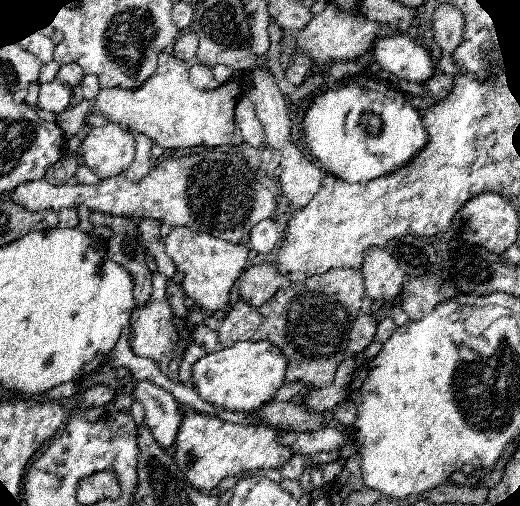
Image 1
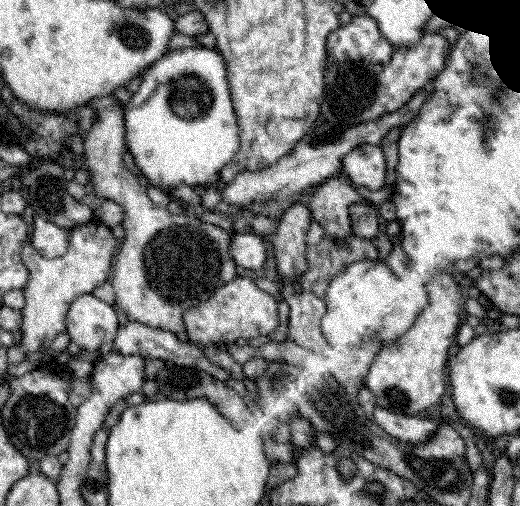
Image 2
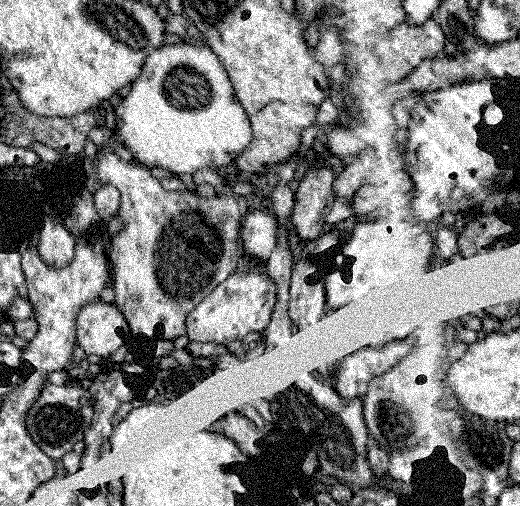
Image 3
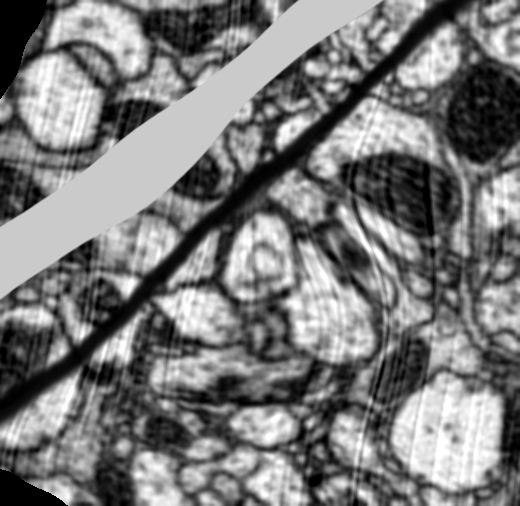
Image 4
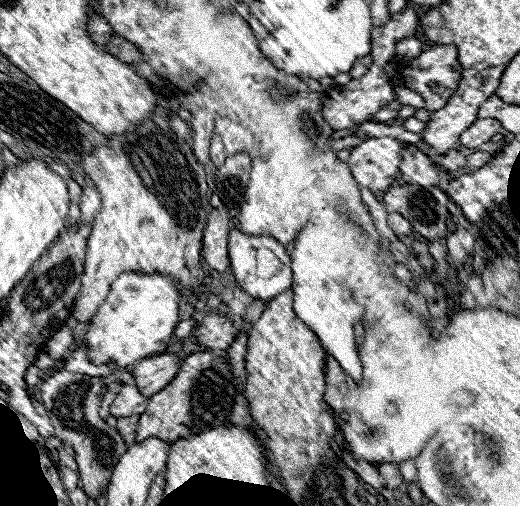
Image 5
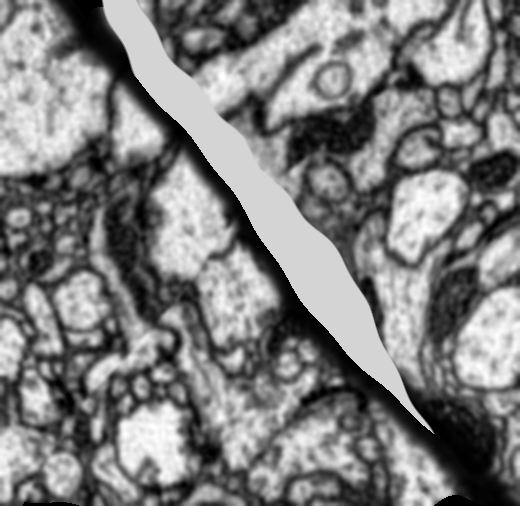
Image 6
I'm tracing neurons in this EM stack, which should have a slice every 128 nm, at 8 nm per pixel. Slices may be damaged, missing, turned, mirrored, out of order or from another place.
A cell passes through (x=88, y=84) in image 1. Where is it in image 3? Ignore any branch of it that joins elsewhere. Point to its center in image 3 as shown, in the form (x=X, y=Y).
(x=22, y=309)

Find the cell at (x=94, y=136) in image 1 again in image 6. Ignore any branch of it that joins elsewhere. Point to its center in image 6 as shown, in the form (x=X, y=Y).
(x=77, y=296)

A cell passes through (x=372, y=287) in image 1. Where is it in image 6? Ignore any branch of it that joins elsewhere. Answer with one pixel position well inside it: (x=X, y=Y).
(x=459, y=133)

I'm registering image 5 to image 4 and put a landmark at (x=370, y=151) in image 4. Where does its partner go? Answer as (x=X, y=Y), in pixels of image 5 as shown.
(x=153, y=200)

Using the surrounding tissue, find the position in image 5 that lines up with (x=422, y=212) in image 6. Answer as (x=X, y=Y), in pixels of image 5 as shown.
(x=126, y=338)

